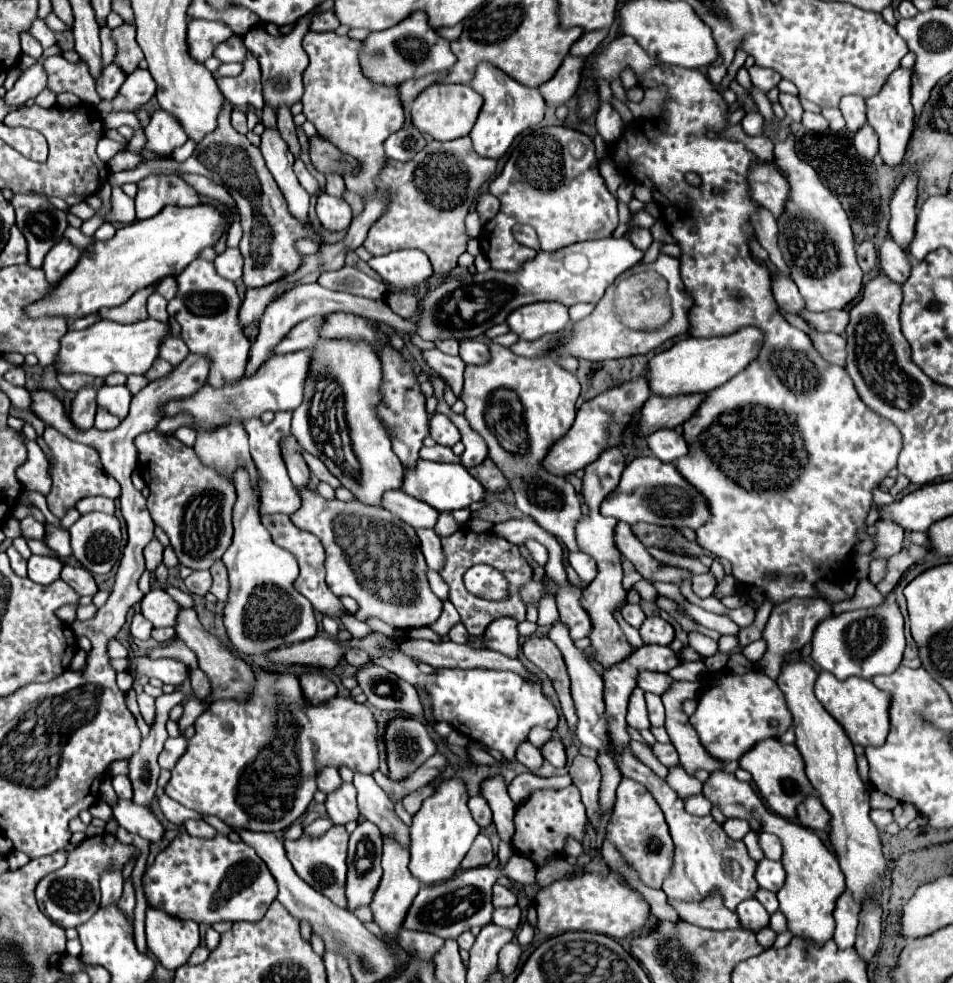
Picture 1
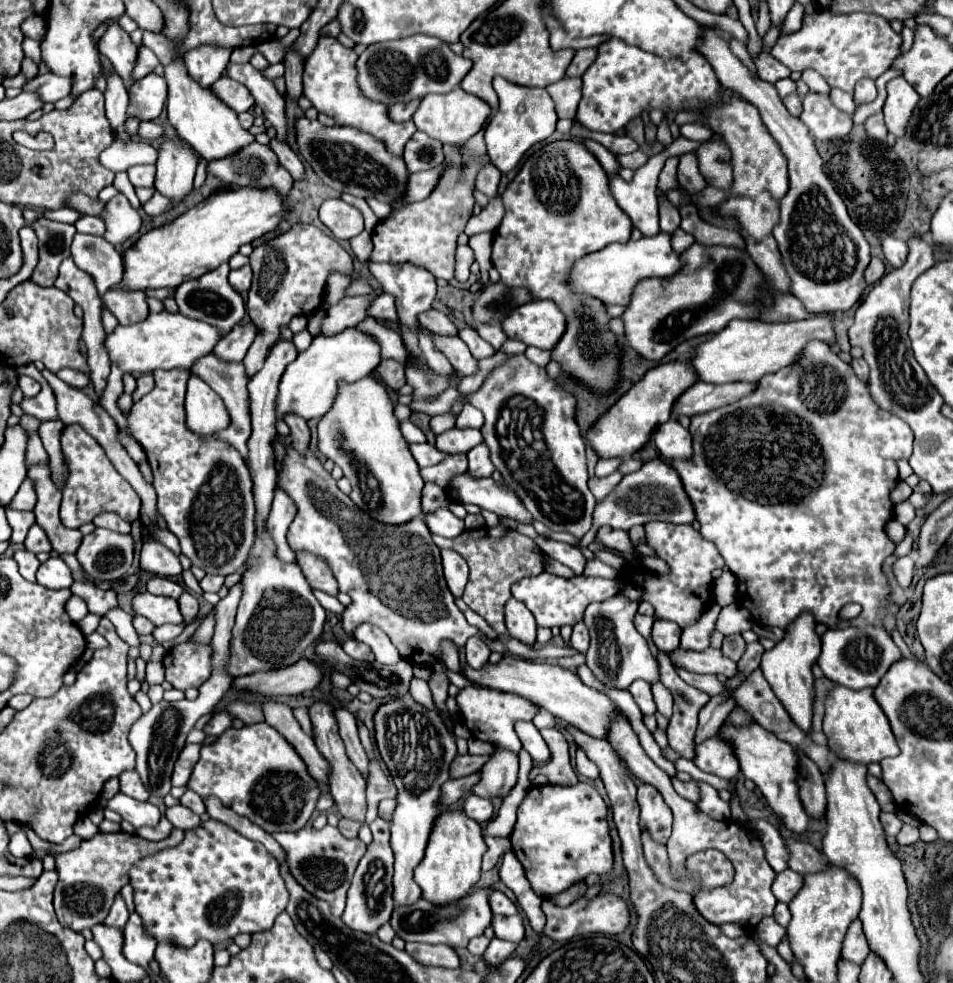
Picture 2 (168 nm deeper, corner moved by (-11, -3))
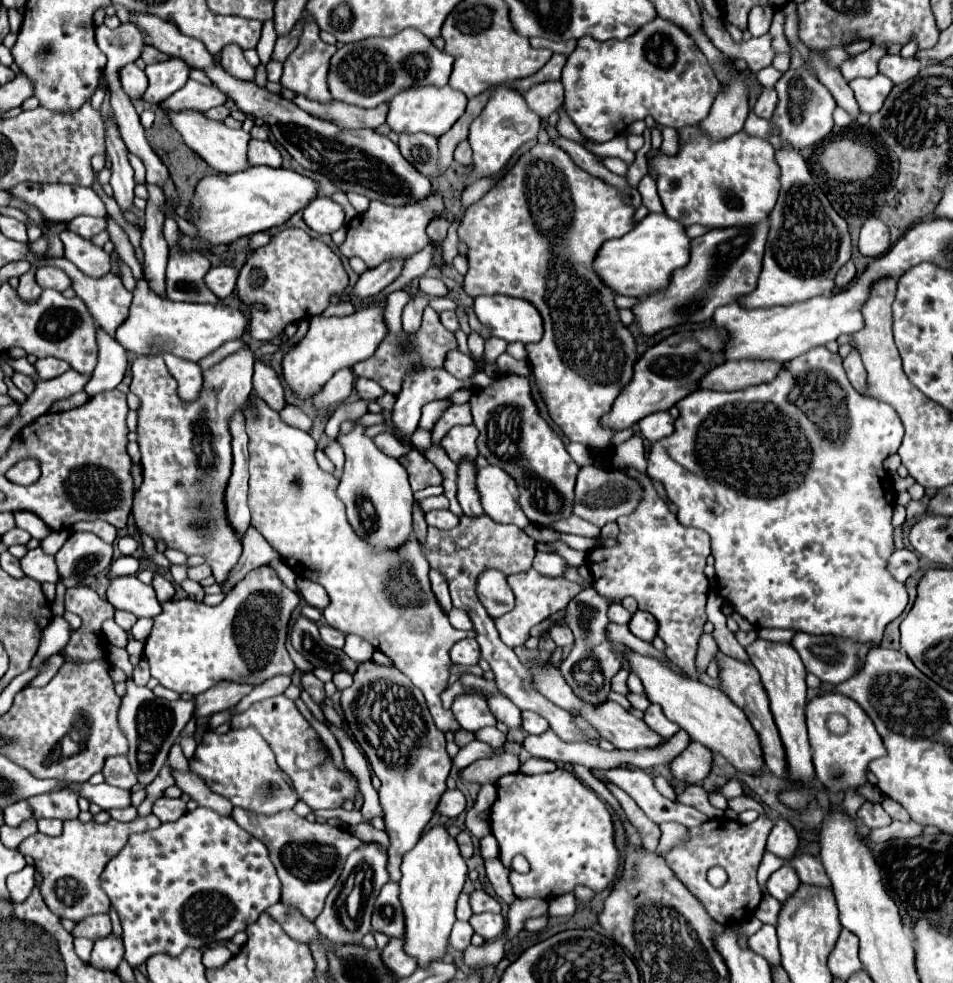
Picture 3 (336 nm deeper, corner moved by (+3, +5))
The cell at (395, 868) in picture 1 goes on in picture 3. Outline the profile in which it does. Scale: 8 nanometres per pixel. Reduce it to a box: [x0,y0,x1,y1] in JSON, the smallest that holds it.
[340,661,452,881]

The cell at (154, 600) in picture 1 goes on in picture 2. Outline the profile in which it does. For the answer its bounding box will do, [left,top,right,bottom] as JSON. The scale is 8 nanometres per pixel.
[132,593,182,625]

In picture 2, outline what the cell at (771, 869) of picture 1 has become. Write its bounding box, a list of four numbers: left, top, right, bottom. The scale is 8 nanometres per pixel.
[772,869,802,903]

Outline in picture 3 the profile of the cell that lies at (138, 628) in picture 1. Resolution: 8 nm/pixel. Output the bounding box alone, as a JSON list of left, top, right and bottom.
[114,611,136,631]

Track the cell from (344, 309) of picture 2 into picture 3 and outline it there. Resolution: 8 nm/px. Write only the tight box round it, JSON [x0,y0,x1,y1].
[352,259,406,299]

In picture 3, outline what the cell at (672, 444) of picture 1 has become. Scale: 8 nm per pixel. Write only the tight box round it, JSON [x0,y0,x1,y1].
[638,411,674,443]

